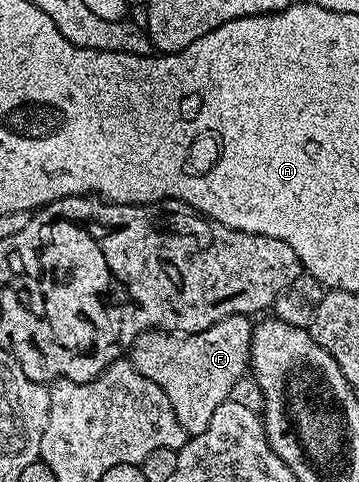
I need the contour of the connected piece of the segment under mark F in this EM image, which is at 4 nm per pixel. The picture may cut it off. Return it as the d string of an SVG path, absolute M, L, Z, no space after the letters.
M236 314L227 320L219 320L211 328L198 334L183 334L176 332L149 332L138 337L131 347L133 367L147 380L155 380L163 392L171 400L171 408L175 408L175 416L179 416L179 424L183 424L186 435L192 436L207 432L211 418L215 416L215 408L219 404L230 401L229 393L235 388L237 381L246 377L249 370L249 349L253 339L254 323L244 314Z

